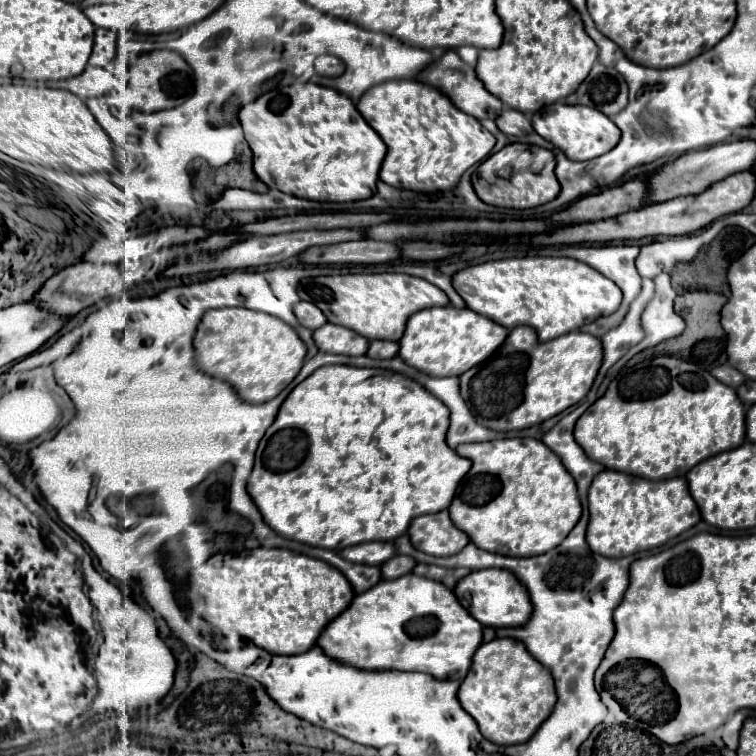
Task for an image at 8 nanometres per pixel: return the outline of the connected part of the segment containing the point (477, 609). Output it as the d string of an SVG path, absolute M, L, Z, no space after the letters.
M505 569L471 571L455 585L453 593L459 599L459 603L469 611L469 615L477 619L481 625L519 627L521 623L525 623L525 619L529 619L529 595L525 593L525 587L517 581L517 577L511 571Z

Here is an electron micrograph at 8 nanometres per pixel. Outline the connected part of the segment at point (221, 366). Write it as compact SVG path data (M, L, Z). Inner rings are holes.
M211 309L201 317L201 327L197 331L197 339L195 339L195 347L197 347L197 367L201 371L205 371L207 375L219 377L223 381L227 381L241 399L245 401L253 401L253 403L261 403L261 401L269 401L273 397L277 397L299 373L299 369L303 367L303 359L305 359L305 345L301 343L299 335L287 325L281 323L281 319L271 317L267 313L255 313L251 309Z

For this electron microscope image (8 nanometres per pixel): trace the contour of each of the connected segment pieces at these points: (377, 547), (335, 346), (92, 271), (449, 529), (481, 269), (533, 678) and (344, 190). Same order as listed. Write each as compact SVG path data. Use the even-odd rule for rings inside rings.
M371 541L371 543L359 543L353 547L345 547L339 551L343 559L349 559L353 563L365 563L365 565L381 565L385 559L391 559L395 555L395 545L389 541Z
M325 323L313 331L313 341L323 353L341 353L341 355L365 355L369 339L357 335L355 331Z
M75 263L69 265L65 269L61 269L59 273L55 273L53 277L49 277L43 287L33 295L33 301L59 317L73 317L77 315L81 309L91 307L93 303L97 303L99 299L105 297L113 297L115 293L125 291L125 283L123 283L123 273L121 273L121 265L91 265L91 263Z
M447 509L415 517L407 529L407 535L415 549L435 557L455 555L469 543L469 537L461 529L453 527Z
M509 257L471 265L453 275L453 287L463 297L465 305L475 313L485 315L507 329L513 329L517 325L529 325L537 331L537 337L541 341L555 339L569 331L577 331L581 325L587 325L597 317L611 315L621 305L621 289L611 279L603 277L589 265L569 257Z
M505 637L479 645L473 655L473 665L459 687L459 701L477 721L485 739L497 745L517 745L517 741L525 743L531 739L551 715L557 693L551 673L525 651L523 643Z
M295 81L289 87L269 91L239 111L247 145L253 151L253 171L269 187L309 201L361 201L375 193L379 169L385 157L385 143L357 113L353 101L335 89Z

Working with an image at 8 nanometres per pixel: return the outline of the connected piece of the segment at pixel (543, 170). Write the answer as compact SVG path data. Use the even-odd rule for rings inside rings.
M510 143L483 161L471 181L481 201L495 207L527 209L549 203L559 195L559 183L553 171L555 157L551 151L530 144Z

